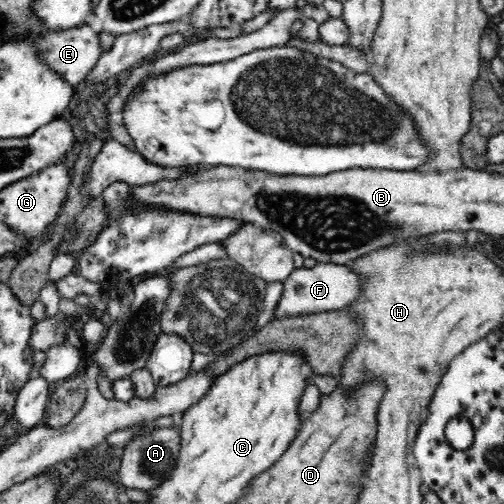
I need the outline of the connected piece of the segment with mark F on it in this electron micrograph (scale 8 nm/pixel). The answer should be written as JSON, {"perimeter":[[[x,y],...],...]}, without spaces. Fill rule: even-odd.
{"perimeter":[[[318,262],[312,268],[295,267],[288,278],[283,280],[283,292],[274,316],[298,316],[344,309],[358,298],[359,280],[347,265]]]}

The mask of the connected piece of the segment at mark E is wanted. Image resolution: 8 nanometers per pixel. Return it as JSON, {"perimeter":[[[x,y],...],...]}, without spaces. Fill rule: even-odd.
{"perimeter":[[[84,24],[70,28],[70,30],[56,30],[50,32],[46,36],[42,36],[38,40],[34,40],[36,54],[39,60],[43,62],[56,76],[59,76],[64,82],[74,86],[80,80],[86,78],[89,70],[92,70],[102,53],[100,41],[98,41],[98,33],[94,32],[91,27]]]}

